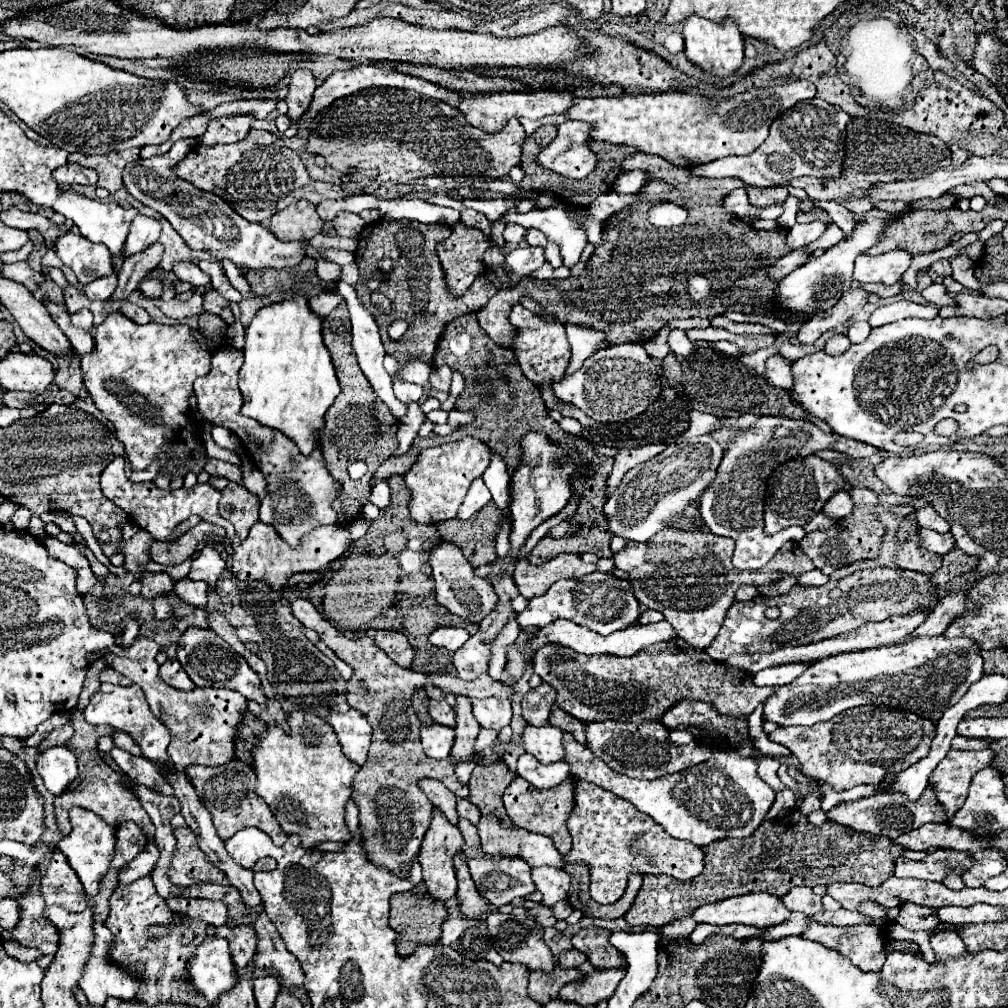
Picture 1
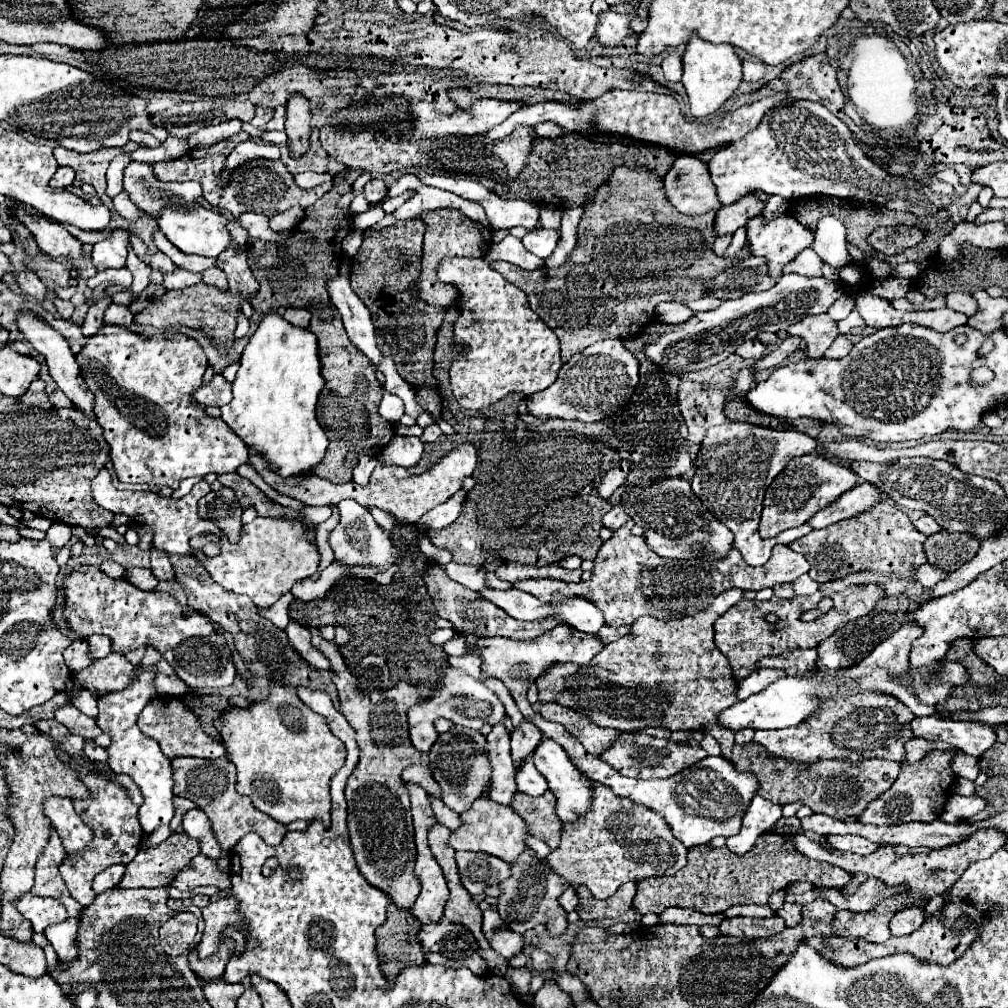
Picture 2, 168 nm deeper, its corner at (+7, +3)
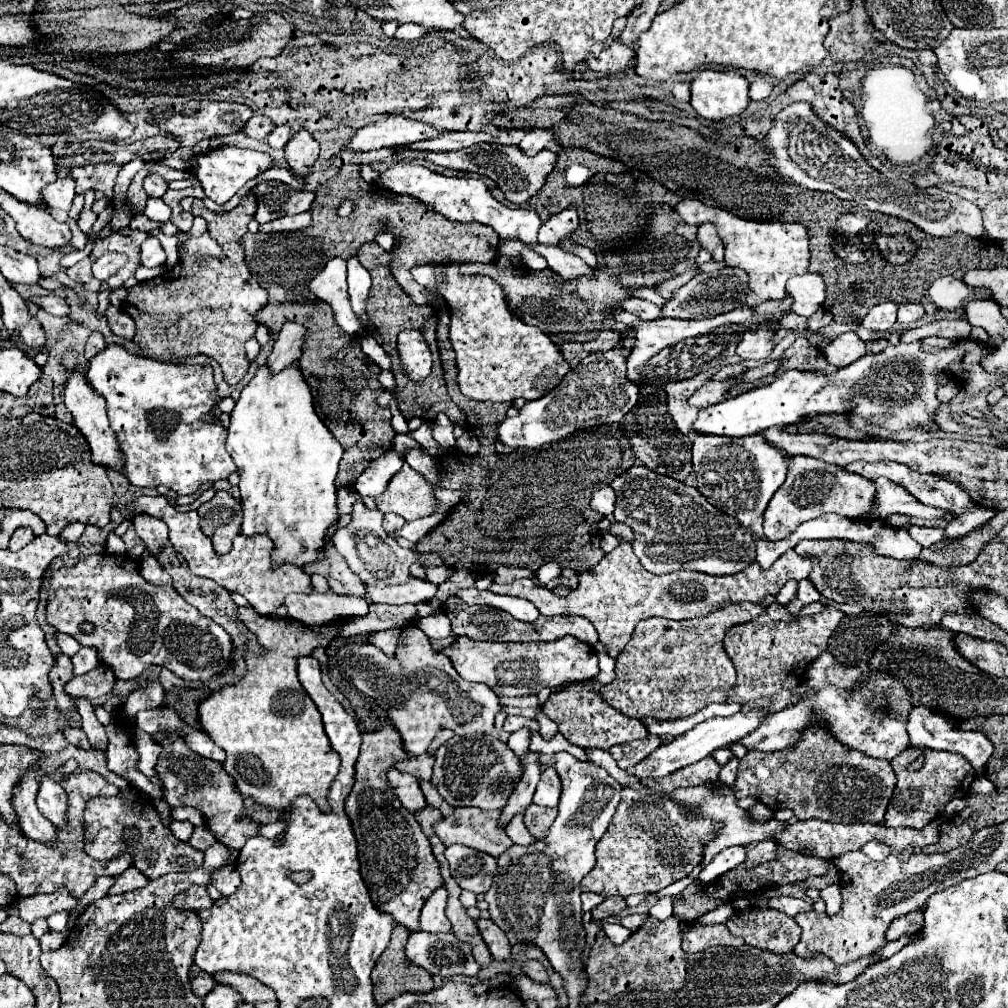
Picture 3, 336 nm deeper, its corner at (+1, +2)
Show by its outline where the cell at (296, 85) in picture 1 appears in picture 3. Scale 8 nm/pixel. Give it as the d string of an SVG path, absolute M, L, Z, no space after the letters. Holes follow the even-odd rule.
M305 128L295 132L285 146L285 160L291 166L291 170L301 178L309 174L317 156L319 156L319 142Z

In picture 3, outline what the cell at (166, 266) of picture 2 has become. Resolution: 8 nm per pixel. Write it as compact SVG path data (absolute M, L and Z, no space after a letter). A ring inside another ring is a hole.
M147 238L141 244L141 262L143 262L143 266L147 266L147 268L163 266L165 260L167 260L165 250L161 248L161 244L159 244L157 238Z

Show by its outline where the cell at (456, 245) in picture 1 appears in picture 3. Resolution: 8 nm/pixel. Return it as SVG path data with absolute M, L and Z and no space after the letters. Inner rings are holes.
M357 164L343 166L339 174L321 184L315 194L317 196L311 206L313 222L309 228L279 234L247 232L241 238L241 244L245 248L253 278L269 292L269 302L255 314L255 320L265 322L269 330L275 332L275 336L281 330L281 324L287 320L299 322L309 328L299 366L313 390L319 418L327 424L331 434L341 442L345 450L335 480L335 484L341 488L351 486L357 480L355 472L363 472L371 460L391 450L395 430L391 426L391 410L377 404L377 398L383 392L383 386L379 382L381 368L361 352L359 338L343 334L343 330L335 326L335 314L331 314L327 302L303 296L311 294L311 290L307 288L309 280L329 262L329 258L355 256L359 246L375 240L379 232L393 232L397 248L395 280L413 302L429 304L427 294L423 294L423 286L419 286L411 276L413 266L443 262L493 262L497 258L499 236L495 234L495 230L491 230L491 226L483 226L479 222L451 222L449 218L443 218L443 214L435 214L435 210L429 210L431 206L415 202L415 198L389 192L377 182L367 184ZM343 200L351 200L355 208L353 214L345 218L337 214L337 208Z

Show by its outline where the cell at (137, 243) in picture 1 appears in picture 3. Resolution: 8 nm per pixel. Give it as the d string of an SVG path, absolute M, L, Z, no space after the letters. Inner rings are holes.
M103 252L103 256L93 262L93 268L91 270L93 270L93 276L97 280L107 280L119 268L123 268L127 262L129 262L127 254L121 254L121 252Z

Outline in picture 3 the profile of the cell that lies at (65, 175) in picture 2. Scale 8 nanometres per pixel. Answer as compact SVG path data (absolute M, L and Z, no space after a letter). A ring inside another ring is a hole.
M61 178L61 180L43 188L45 206L51 210L69 212L73 196L75 196L75 180L73 178Z

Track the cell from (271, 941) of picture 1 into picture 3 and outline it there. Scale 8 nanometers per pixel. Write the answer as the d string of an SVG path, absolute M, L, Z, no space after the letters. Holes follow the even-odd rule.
M173 820L173 824L171 824L169 828L171 828L171 832L175 834L175 838L179 838L179 840L183 840L183 842L187 842L187 840L191 838L193 830L195 830L195 826L193 826L191 822L177 822L177 820Z

